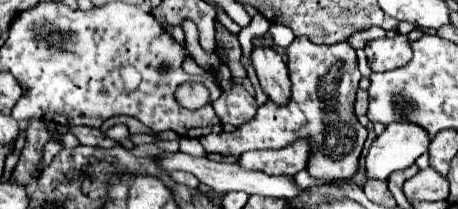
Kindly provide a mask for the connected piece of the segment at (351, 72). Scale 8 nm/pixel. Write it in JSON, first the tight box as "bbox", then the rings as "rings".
{"bbox":[200,38,366,178],"rings":[[[296,38],[288,46],[288,72],[292,80],[292,98],[286,106],[266,102],[258,114],[242,124],[236,132],[208,134],[200,138],[206,152],[224,156],[240,156],[244,152],[261,149],[280,149],[298,138],[312,140],[312,156],[308,172],[316,178],[346,178],[360,168],[358,160],[366,142],[366,128],[360,126],[354,114],[354,98],[358,90],[360,70],[356,50],[348,42],[318,46],[308,38]]]}

